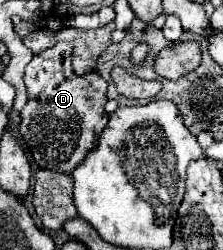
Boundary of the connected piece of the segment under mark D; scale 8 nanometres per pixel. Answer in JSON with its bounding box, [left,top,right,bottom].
[19,42,107,174]

